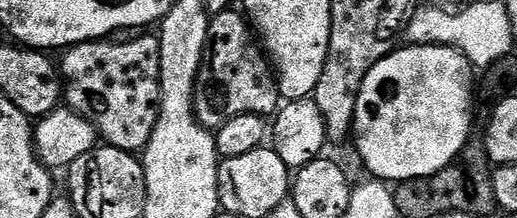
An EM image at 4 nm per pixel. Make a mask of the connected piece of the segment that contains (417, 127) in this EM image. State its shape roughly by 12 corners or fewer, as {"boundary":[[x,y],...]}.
{"boundary":[[451,46],[369,69],[353,144],[398,185],[458,160],[477,75]]}

